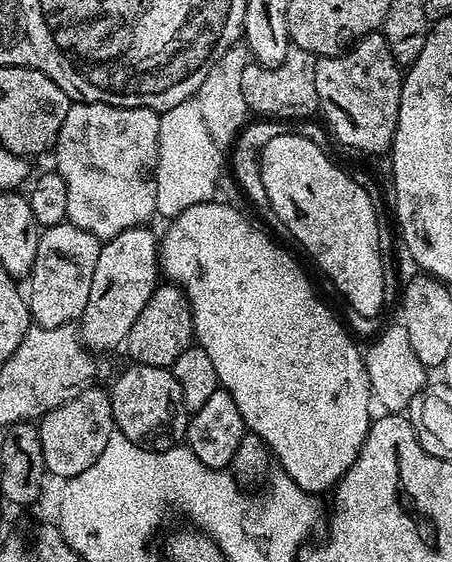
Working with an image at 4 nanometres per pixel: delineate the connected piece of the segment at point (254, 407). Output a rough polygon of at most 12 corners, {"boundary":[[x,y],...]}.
{"boundary":[[183,209],[159,267],[299,489],[369,432],[362,348],[244,211]]}

